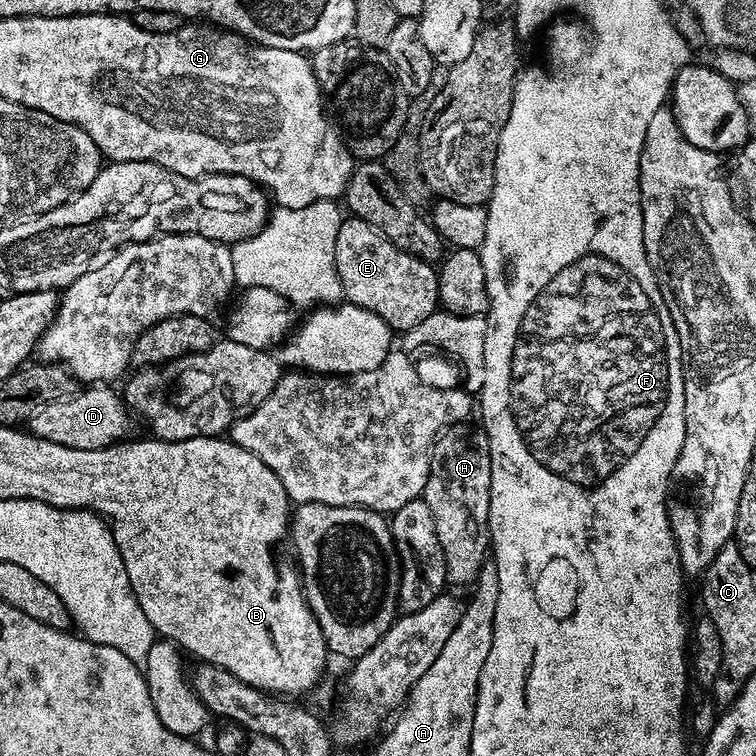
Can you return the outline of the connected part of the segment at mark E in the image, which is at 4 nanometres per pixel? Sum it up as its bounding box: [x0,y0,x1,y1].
[334,218,440,330]

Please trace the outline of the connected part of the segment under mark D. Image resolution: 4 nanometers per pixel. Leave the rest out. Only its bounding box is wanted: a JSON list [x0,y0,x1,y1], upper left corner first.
[26,386,133,450]

